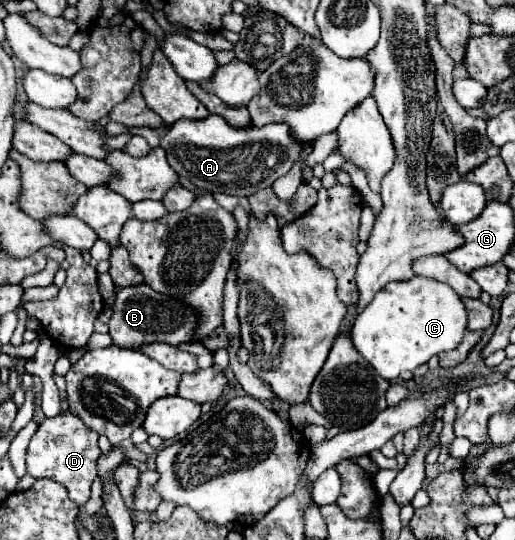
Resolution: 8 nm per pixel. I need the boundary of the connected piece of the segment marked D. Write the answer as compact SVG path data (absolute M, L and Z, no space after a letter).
M58 415L54 419L44 419L44 427L36 431L28 445L26 469L34 479L48 477L62 483L68 489L68 495L78 507L82 507L90 497L90 485L96 479L96 459L100 457L98 433L84 427L84 423L72 415Z

